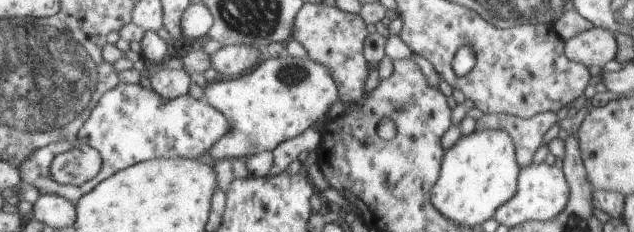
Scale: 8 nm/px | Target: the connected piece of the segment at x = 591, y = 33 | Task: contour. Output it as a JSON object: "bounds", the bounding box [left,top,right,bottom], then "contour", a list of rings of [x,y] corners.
{"bounds":[565,27,618,68],"contour":[[[600,27],[578,33],[565,41],[566,56],[587,67],[599,65],[603,68],[605,63],[616,59],[618,43],[615,34]]]}

